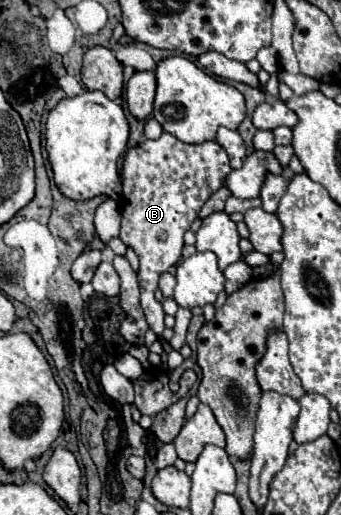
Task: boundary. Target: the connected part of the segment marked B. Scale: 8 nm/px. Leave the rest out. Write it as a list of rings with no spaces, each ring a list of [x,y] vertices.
[[[162,134],[156,140],[144,140],[136,148],[128,150],[122,166],[122,228],[120,240],[130,246],[138,258],[138,282],[140,282],[140,302],[150,328],[156,332],[158,342],[164,352],[172,346],[162,338],[164,332],[164,310],[154,298],[160,274],[168,272],[180,258],[184,248],[184,232],[196,220],[202,204],[214,194],[222,184],[226,174],[230,174],[230,160],[224,148],[216,140],[202,144],[186,144],[172,134]]]

